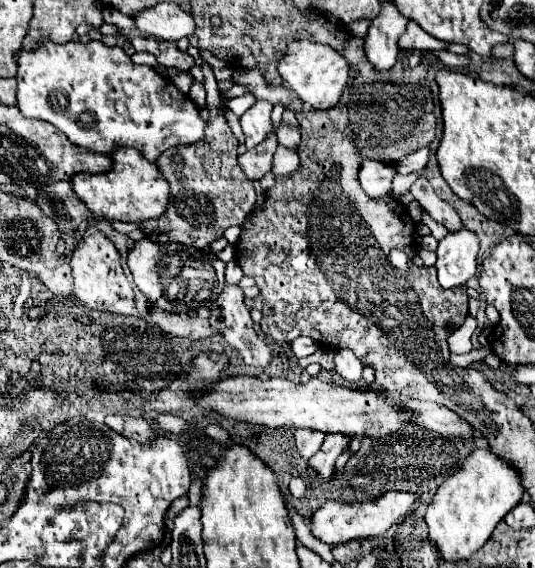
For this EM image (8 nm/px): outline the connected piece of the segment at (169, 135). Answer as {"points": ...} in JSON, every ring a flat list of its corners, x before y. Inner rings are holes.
{"points":[[48,38,38,42,32,50,18,52,18,72,16,72,16,100,22,116,46,120,54,124,58,130,66,134,66,138,92,152,110,154,118,146,132,146,144,154,146,160,154,162,158,154,168,150,170,146,190,144,204,138,206,122,200,118,196,104,180,94,180,90,172,84,172,80,164,78,150,66,134,64,120,46,104,46,102,42,94,40,88,44,82,42,66,42,56,44],[116,102,124,102,126,110,120,114,116,112]]}

